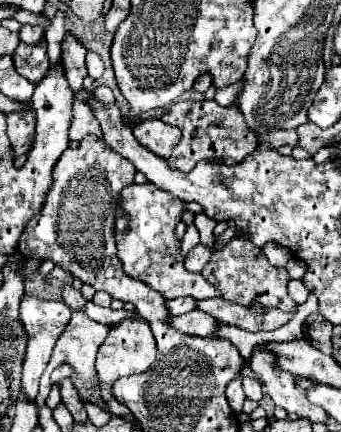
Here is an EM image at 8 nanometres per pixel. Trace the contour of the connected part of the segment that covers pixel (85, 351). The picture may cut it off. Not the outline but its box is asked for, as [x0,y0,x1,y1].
[36,286,110,408]

